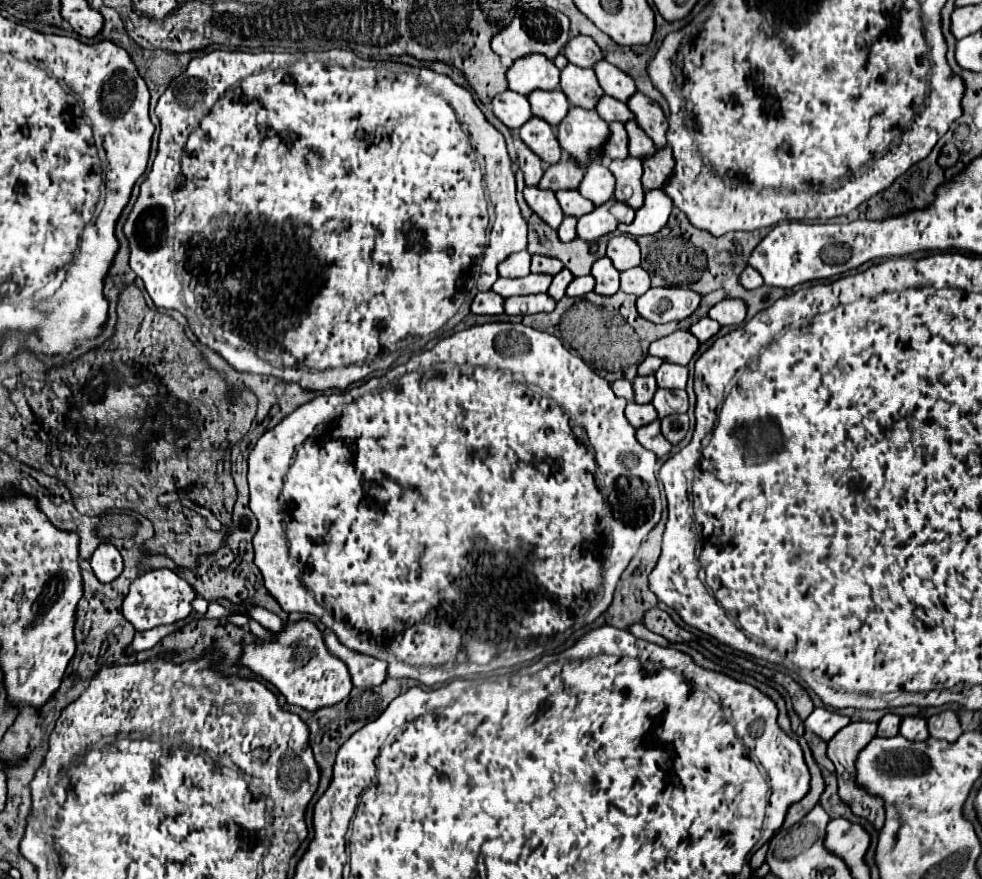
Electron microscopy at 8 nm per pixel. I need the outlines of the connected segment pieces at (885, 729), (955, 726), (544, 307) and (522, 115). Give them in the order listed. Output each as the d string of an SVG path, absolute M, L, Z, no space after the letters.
M885 714L879 720L877 736L895 736L899 732L899 722L901 722L901 718L897 714Z
M943 710L935 716L931 716L927 720L927 728L929 728L929 736L947 740L947 742L955 742L955 738L959 738L959 734L963 734L959 718L953 710Z
M531 294L531 296L511 296L505 300L507 314L537 314L551 312L555 300L549 294Z
M505 90L501 94L497 94L491 102L493 106L493 114L507 126L517 130L519 126L523 126L523 122L527 122L527 118L531 118L531 108L527 102L527 96L523 94L515 94L513 90Z

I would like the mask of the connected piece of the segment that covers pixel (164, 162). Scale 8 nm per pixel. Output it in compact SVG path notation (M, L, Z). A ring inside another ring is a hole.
M339 48L295 54L213 50L189 62L183 76L175 78L161 94L155 114L161 122L159 152L151 174L140 186L137 202L129 214L129 224L125 224L131 244L131 270L145 282L145 290L157 308L179 310L189 320L199 342L217 352L237 372L275 376L283 382L295 382L309 392L323 392L329 388L345 390L351 382L363 380L369 372L389 370L403 350L421 350L465 302L471 302L479 290L485 292L495 284L499 278L499 262L513 252L527 250L527 220L515 200L515 174L505 148L505 138L487 122L467 88L455 84L447 74L439 74L427 66L419 68L401 62L361 60L353 52ZM485 188L497 214L489 240Z

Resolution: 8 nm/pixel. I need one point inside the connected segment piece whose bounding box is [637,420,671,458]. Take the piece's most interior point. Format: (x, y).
(650, 436)

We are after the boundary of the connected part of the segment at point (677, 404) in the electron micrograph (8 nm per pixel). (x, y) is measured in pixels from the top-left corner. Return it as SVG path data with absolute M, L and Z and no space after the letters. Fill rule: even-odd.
M659 388L651 402L659 414L659 418L675 412L687 412L687 392L685 390L665 390Z

